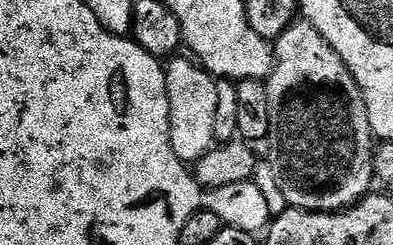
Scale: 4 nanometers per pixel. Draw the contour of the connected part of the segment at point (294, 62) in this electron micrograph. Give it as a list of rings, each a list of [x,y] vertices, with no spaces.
[[[306,19],[296,20],[273,42],[275,70],[267,78],[271,131],[275,150],[269,162],[275,170],[278,194],[292,209],[308,209],[314,213],[338,213],[349,209],[372,192],[375,177],[373,134],[369,111],[365,107],[363,88],[353,79],[349,67],[329,47],[325,35]]]

